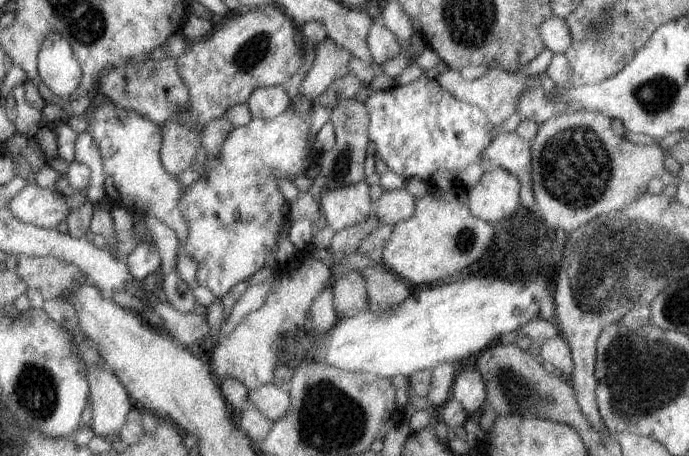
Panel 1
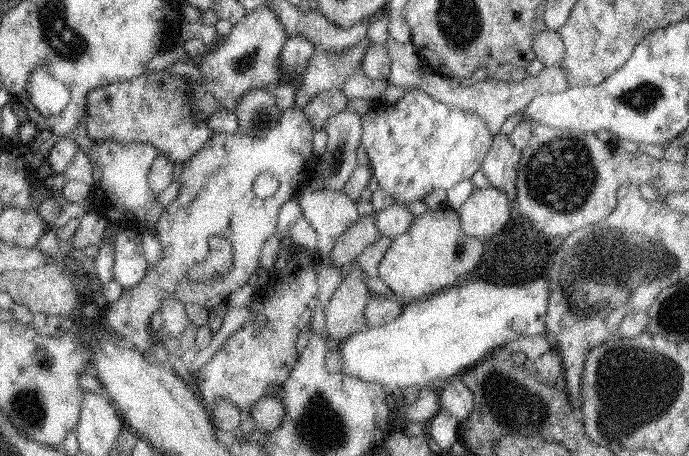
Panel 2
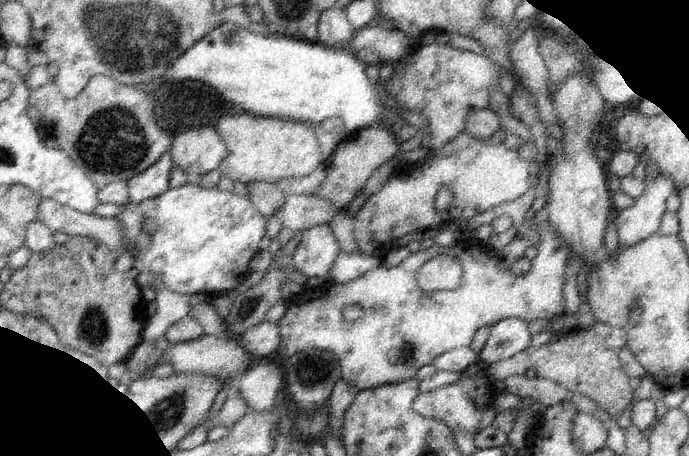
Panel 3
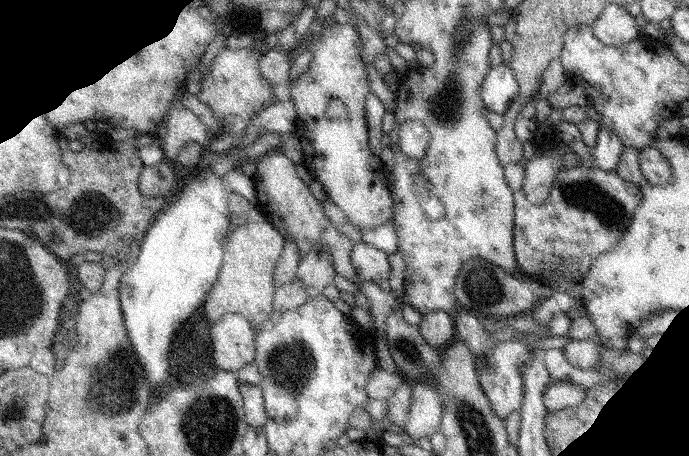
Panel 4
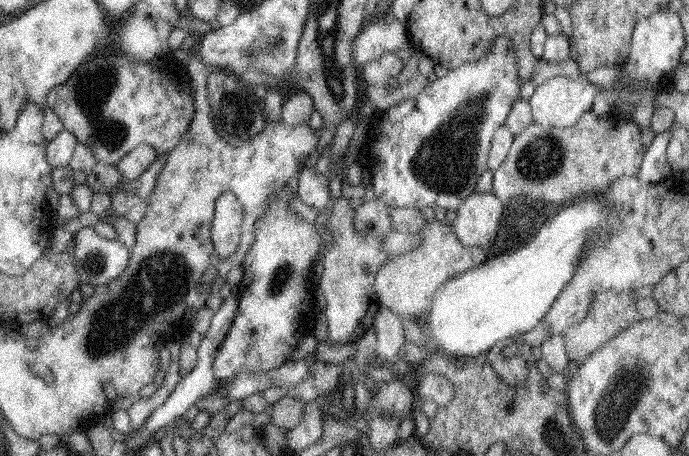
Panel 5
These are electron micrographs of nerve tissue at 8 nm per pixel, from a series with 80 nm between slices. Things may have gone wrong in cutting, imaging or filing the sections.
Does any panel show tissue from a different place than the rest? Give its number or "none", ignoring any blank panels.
none

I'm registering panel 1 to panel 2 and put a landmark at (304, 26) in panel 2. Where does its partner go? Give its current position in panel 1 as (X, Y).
(319, 12)

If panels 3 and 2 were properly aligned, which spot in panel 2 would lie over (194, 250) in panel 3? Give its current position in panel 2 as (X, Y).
(428, 135)

